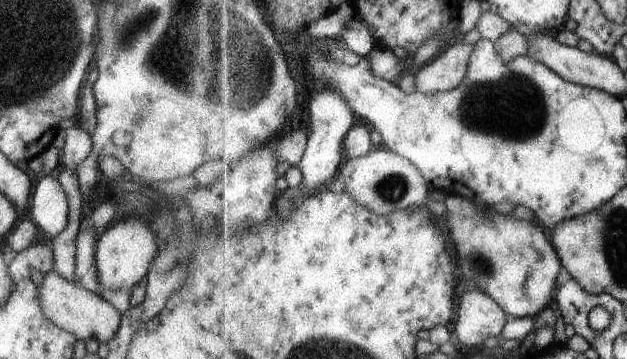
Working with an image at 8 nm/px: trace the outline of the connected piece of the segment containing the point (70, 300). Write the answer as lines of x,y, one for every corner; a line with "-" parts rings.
55,270
45,273
39,293
43,313
55,325
72,333
77,340
85,342
87,339
97,339
99,343
108,343
119,329
122,314
112,303
103,299
99,293
67,281

